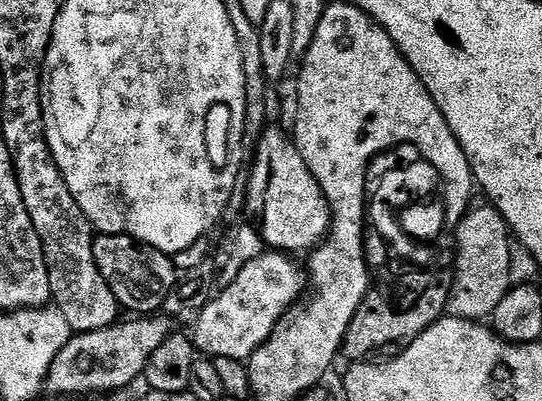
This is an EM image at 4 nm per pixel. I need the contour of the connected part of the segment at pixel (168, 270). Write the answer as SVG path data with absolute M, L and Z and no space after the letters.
M97 235L93 239L94 262L106 278L110 290L114 290L114 298L120 304L121 309L130 311L132 314L156 314L163 309L164 299L172 292L172 287L176 285L178 279L178 269L173 257L167 252L159 252L156 248L151 248L148 244L142 244L139 240L132 240L129 236L105 236Z

